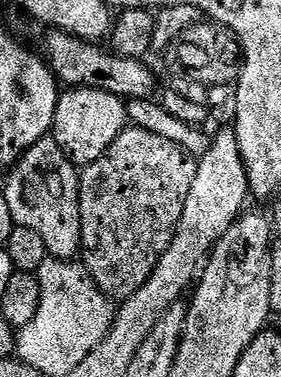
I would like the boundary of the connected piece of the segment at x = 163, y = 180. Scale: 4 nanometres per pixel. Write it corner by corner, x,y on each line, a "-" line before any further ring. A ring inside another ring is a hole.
134,125
126,126
115,137
105,156
84,168
79,175
81,197
81,250
85,255
83,265
97,282
97,287
113,301
124,301
132,297
151,277
158,261
172,240
180,218
184,201
195,179
198,160
186,154
182,147
163,137
155,136

